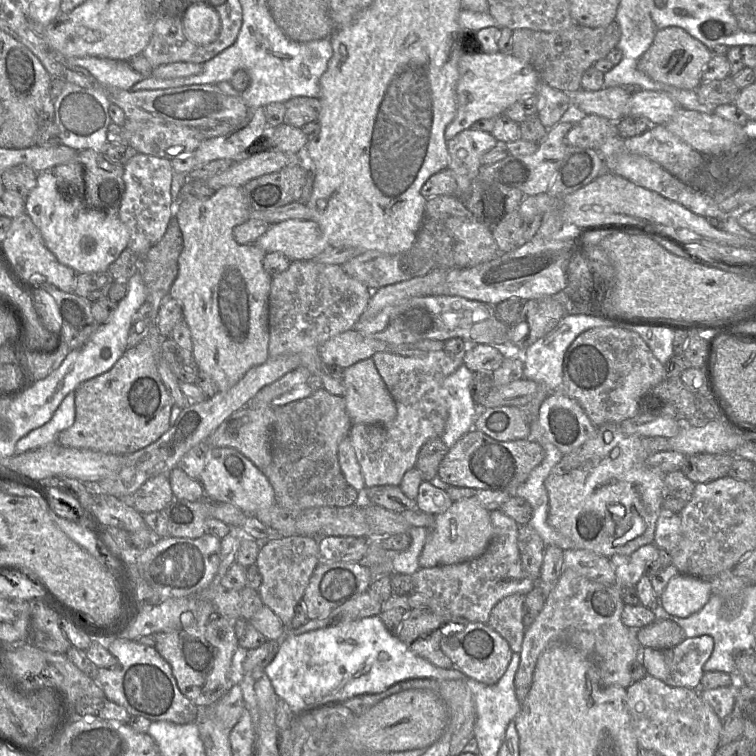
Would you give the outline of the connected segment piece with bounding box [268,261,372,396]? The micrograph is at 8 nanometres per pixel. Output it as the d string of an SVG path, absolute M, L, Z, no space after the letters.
M292 261L282 273L272 278L269 305L269 358L282 355L295 355L299 359L299 367L306 368L311 376L318 377L322 389L337 396L343 396L342 379L334 379L328 373L328 367L322 362L319 348L331 337L354 328L360 315L371 298L372 291L360 281L348 276L341 265L321 264L314 261Z

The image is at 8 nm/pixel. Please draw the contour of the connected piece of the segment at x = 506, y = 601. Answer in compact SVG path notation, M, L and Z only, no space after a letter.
M512 594L500 600L491 610L488 625L498 632L514 653L522 650L526 627L523 624L525 595Z

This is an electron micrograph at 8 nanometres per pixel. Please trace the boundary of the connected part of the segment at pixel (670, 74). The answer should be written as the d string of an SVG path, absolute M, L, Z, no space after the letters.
M681 27L659 29L650 48L638 63L638 69L651 79L679 89L697 90L702 73L714 52Z

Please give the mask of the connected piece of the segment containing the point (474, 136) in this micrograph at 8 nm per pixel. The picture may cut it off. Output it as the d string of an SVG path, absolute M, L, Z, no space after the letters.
M468 128L447 141L449 151L448 170L456 179L456 196L463 200L468 196L472 181L479 174L482 157L496 146L498 140L488 132Z

